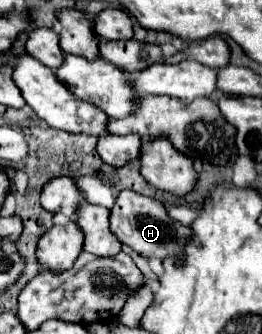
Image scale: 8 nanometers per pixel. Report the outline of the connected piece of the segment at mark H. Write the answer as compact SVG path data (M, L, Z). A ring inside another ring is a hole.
M122 190L110 210L110 230L114 232L114 236L122 242L128 244L132 250L136 250L138 254L150 258L152 254L158 260L164 260L172 254L180 254L182 244L188 240L188 226L182 226L178 222L174 222L168 214L166 208L160 200L142 196L134 190Z

